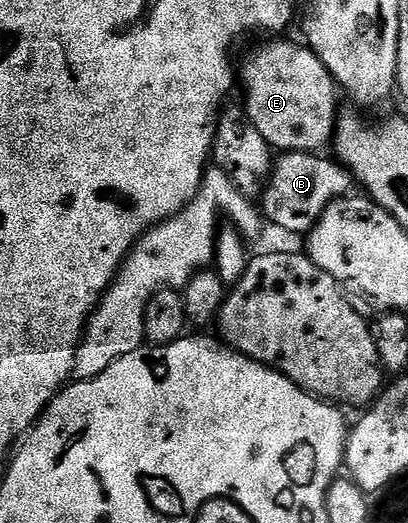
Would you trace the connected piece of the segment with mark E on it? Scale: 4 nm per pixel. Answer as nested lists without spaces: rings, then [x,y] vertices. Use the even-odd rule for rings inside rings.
[[[272,38],[269,44],[256,48],[248,56],[242,72],[242,88],[244,84],[243,107],[248,113],[248,121],[255,126],[258,134],[266,138],[266,142],[277,153],[285,152],[315,152],[319,153],[324,147],[331,145],[336,131],[338,107],[336,108],[336,80],[326,70],[312,49],[303,43],[295,44],[288,38]]]

